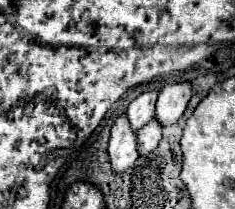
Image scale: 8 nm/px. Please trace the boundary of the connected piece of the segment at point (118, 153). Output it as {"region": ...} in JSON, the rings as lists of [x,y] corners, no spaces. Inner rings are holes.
{"region":[[[120,115],[112,125],[112,137],[108,145],[112,169],[116,173],[124,173],[128,167],[134,165],[138,159],[138,147],[136,147],[136,133],[130,127],[130,121],[124,115]]]}

